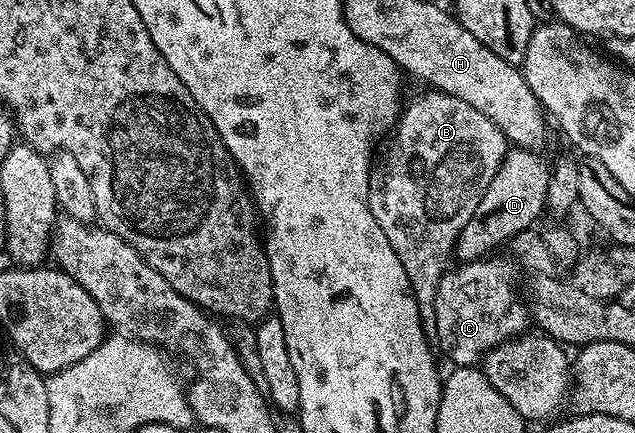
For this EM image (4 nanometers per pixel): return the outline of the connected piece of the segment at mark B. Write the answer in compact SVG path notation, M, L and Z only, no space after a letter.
M429 89L427 93L403 107L394 127L396 139L388 152L388 163L370 186L370 212L386 232L394 256L406 268L424 334L436 348L440 344L436 323L438 284L449 269L448 261L453 261L456 238L466 228L466 220L474 216L490 180L498 176L510 143L494 121L466 100L440 90Z

